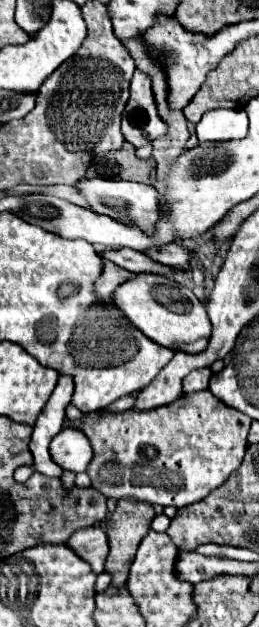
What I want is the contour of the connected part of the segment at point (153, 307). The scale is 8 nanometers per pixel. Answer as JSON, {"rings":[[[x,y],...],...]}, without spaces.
{"rings":[[[140,273],[116,287],[112,299],[124,317],[158,345],[186,353],[200,353],[206,349],[210,339],[210,321],[206,319],[206,307],[188,287],[172,283],[162,275]]]}

